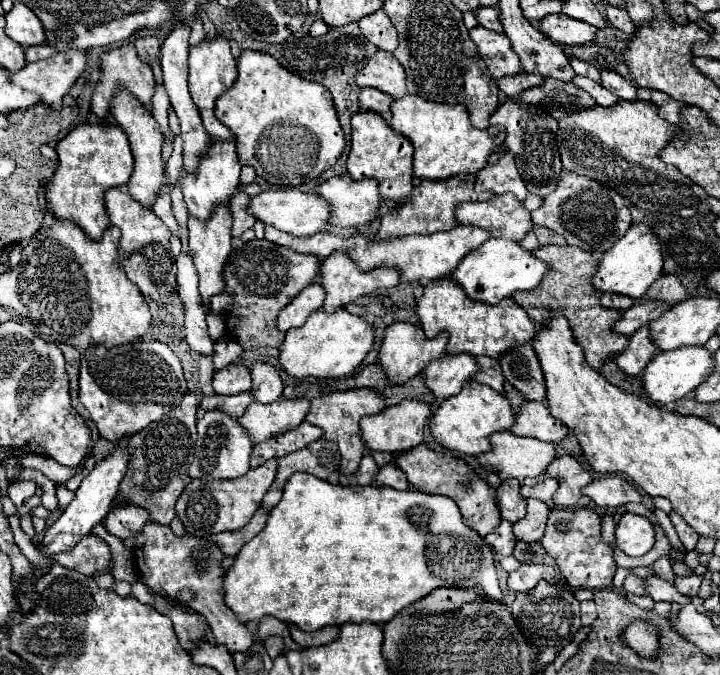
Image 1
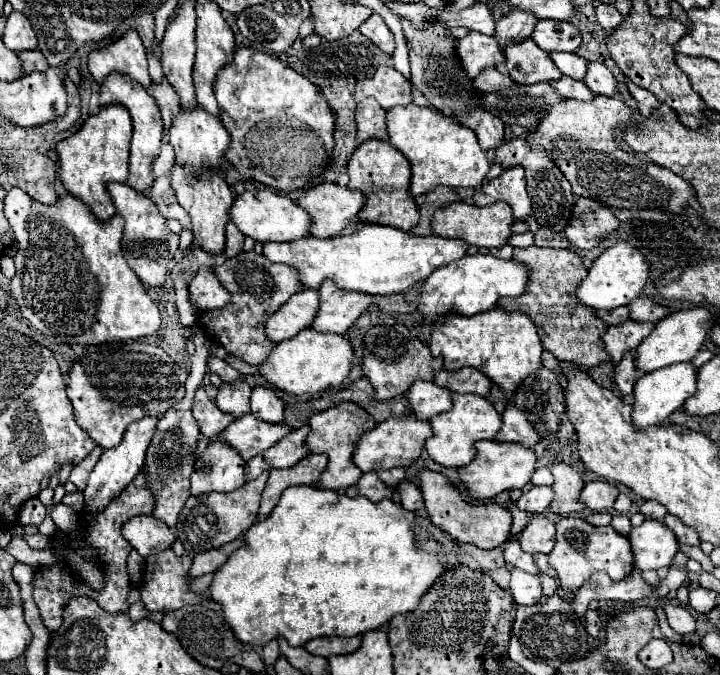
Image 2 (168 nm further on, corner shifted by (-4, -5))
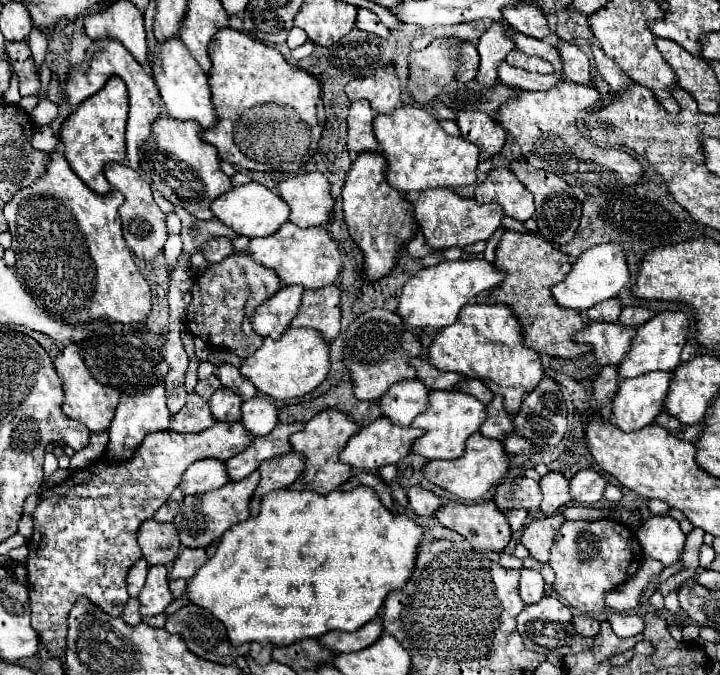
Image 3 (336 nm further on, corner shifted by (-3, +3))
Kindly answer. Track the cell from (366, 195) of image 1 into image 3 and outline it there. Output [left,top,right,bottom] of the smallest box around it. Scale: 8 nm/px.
[277,172,335,228]

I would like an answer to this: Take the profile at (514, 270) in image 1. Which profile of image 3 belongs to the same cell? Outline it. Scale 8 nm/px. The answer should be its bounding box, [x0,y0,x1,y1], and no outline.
[397,258,503,328]

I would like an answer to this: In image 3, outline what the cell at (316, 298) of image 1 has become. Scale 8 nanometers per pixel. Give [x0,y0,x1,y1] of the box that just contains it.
[253,286,303,338]

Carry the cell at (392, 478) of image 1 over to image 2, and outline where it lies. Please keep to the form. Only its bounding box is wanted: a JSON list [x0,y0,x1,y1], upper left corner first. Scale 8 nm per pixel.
[398,482,424,512]

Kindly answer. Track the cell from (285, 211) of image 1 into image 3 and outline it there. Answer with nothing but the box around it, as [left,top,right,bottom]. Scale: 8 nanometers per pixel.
[211,182,289,238]

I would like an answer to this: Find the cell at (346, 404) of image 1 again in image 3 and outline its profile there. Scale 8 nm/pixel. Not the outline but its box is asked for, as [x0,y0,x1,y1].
[289,410,361,494]

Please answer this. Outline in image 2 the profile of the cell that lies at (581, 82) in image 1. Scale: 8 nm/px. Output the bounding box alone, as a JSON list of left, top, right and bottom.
[550,76,594,100]

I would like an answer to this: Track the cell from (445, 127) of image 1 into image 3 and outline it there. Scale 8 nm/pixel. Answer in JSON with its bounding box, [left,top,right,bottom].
[373,106,479,194]

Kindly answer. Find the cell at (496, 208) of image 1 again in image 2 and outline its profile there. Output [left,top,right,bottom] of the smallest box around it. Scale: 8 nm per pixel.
[432,202,512,248]

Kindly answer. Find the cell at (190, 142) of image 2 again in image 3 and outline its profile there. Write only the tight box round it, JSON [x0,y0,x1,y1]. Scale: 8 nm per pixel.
[153,38,217,130]

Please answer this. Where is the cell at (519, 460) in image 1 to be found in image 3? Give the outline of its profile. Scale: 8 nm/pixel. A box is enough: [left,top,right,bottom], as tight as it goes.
[423,432,511,500]

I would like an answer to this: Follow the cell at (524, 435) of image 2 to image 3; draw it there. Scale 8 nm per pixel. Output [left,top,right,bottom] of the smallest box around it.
[479,396,515,440]

